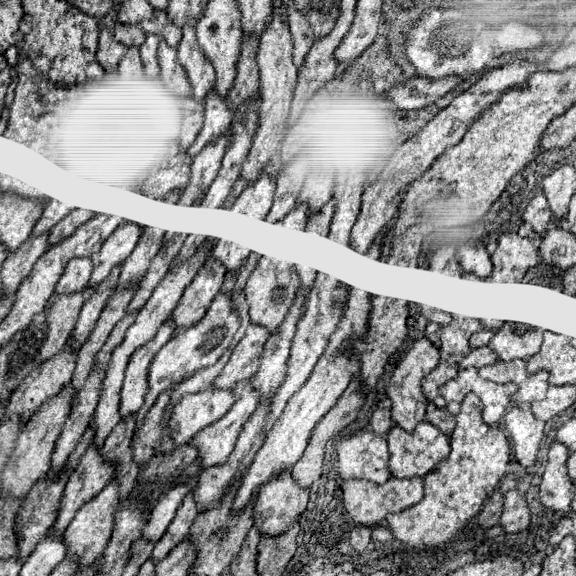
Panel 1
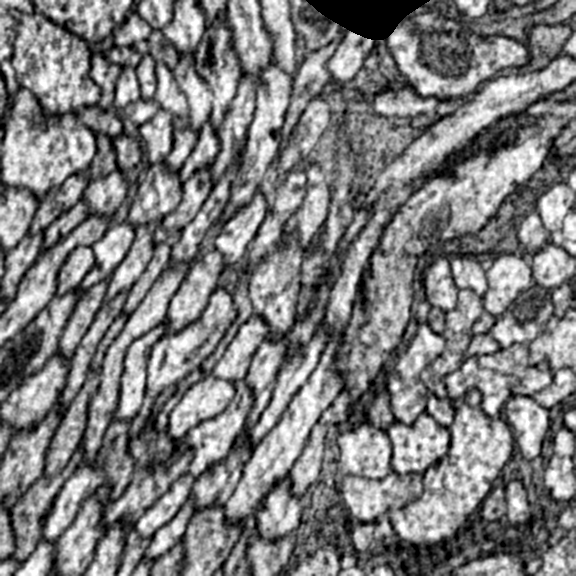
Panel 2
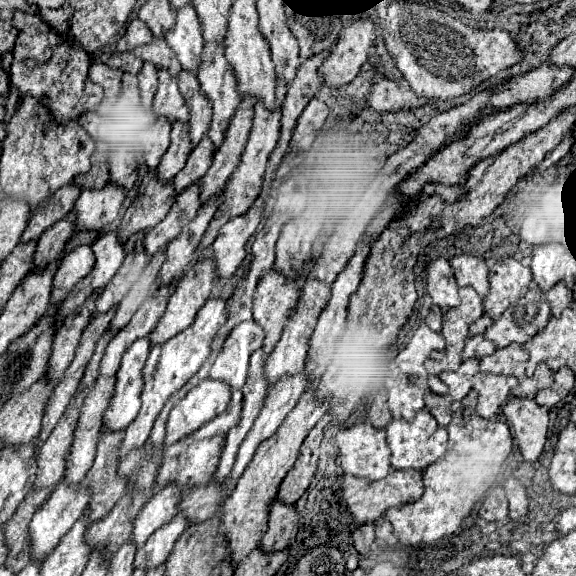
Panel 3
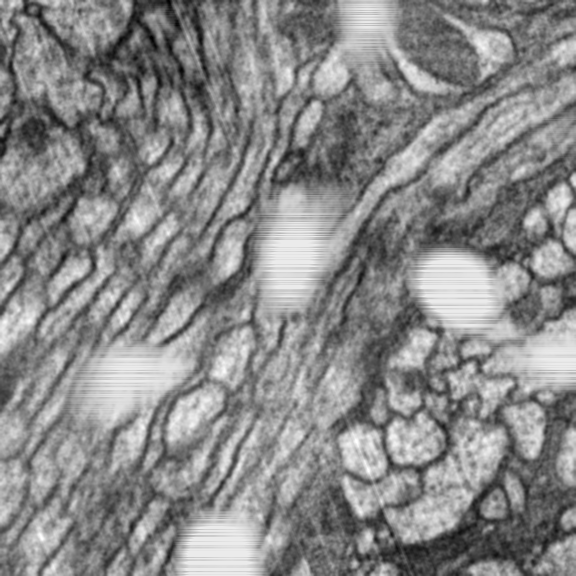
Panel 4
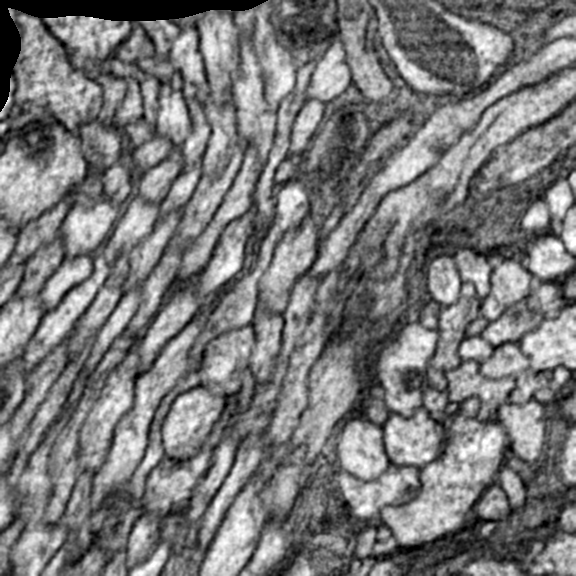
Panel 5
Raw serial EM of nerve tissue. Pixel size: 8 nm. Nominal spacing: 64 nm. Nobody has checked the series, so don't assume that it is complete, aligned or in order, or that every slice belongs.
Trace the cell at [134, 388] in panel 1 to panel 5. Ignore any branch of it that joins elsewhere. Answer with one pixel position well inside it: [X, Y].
[96, 432]

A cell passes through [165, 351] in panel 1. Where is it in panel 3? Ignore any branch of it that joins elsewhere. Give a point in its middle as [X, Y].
[170, 365]

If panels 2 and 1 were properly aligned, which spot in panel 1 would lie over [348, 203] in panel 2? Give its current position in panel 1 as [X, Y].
[353, 187]

